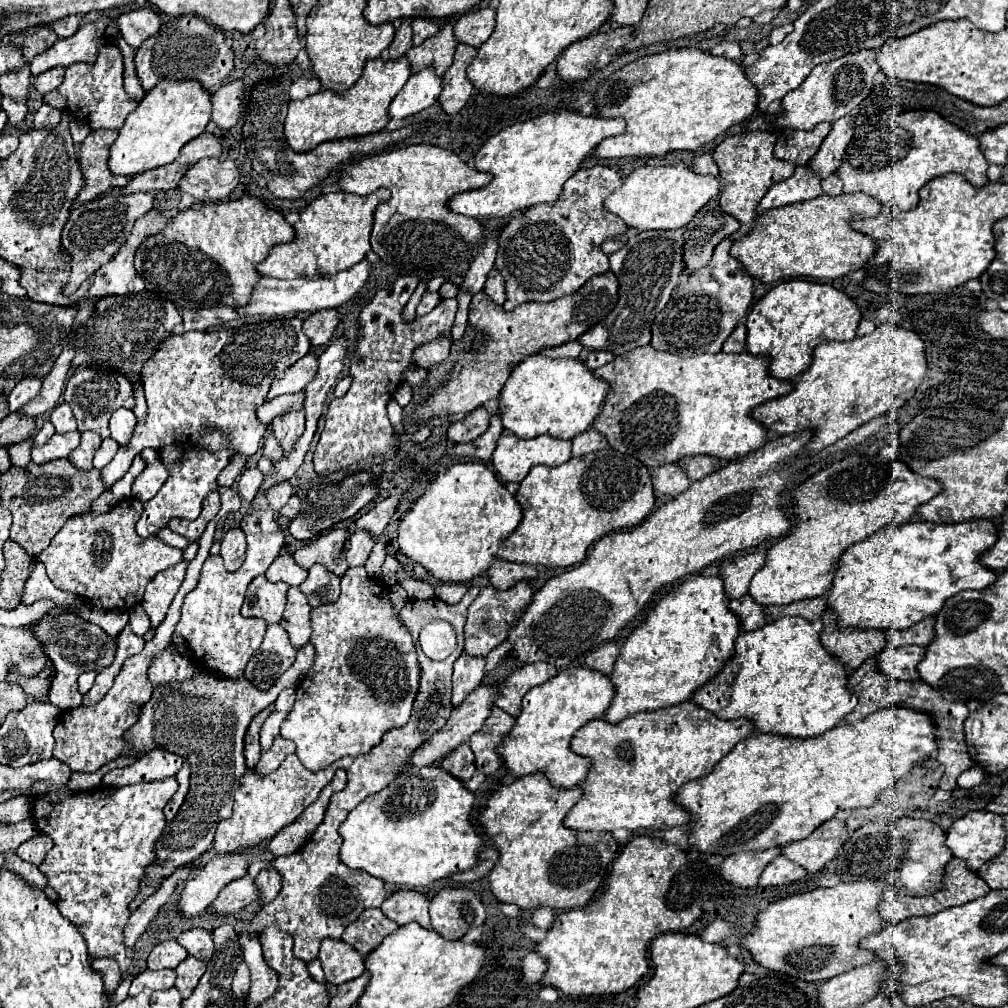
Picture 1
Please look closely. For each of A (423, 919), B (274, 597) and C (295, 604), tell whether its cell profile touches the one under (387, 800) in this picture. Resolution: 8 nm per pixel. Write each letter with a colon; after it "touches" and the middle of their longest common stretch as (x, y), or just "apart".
A: touches (410, 888)
B: apart
C: apart

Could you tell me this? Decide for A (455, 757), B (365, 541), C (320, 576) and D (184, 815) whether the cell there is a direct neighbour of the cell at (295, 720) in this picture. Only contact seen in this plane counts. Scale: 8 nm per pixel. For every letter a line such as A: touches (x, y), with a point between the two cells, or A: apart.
A: apart
B: touches (356, 567)
C: touches (331, 602)
D: touches (312, 663)

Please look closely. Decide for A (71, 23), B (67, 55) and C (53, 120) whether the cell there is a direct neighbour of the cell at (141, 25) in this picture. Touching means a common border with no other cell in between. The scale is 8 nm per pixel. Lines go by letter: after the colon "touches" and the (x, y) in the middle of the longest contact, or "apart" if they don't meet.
A: apart
B: touches (117, 25)
C: apart

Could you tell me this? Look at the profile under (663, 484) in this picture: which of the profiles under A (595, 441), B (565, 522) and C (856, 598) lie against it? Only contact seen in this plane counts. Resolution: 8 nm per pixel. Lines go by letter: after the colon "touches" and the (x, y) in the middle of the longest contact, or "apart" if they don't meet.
A: apart
B: touches (652, 483)
C: apart

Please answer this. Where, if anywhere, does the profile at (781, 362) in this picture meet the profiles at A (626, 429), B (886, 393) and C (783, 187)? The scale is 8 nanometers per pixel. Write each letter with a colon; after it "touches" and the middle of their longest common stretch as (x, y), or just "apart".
A: touches (769, 365)
B: touches (815, 348)
C: apart

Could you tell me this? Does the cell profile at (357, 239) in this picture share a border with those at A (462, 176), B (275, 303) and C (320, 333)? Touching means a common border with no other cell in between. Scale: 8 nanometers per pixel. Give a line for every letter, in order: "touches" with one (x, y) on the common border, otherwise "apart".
A: touches (375, 208)
B: touches (315, 274)
C: apart

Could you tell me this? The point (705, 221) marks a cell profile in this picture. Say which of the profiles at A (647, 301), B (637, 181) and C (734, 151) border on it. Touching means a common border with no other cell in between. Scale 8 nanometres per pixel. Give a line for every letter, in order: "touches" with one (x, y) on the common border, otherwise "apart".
A: touches (682, 249)
B: touches (700, 209)
C: touches (727, 212)

